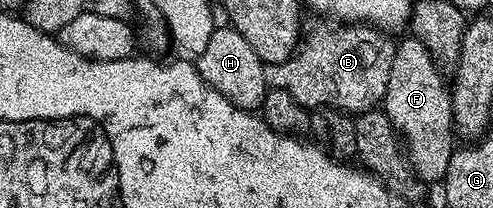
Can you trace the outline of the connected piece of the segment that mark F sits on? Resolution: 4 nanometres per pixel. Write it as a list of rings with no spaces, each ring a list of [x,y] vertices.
[[[407,36],[407,39],[396,45],[393,56],[393,68],[389,68],[389,88],[383,97],[381,108],[389,116],[389,120],[395,125],[395,129],[405,139],[407,157],[411,159],[411,169],[415,171],[421,182],[428,184],[442,183],[445,172],[449,168],[449,156],[453,149],[453,131],[455,121],[451,111],[451,90],[449,82],[442,78],[441,67],[435,57],[421,44],[414,36]]]

